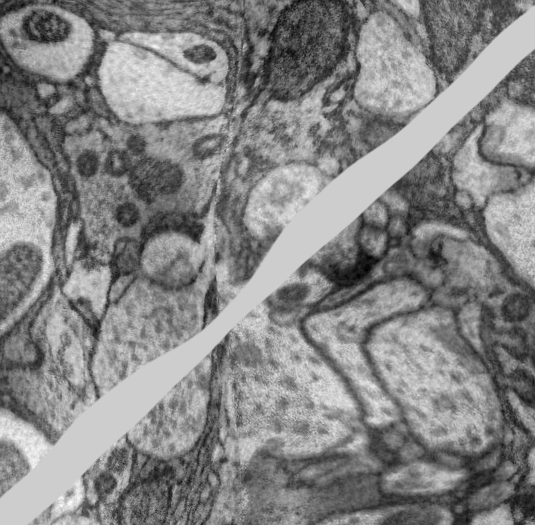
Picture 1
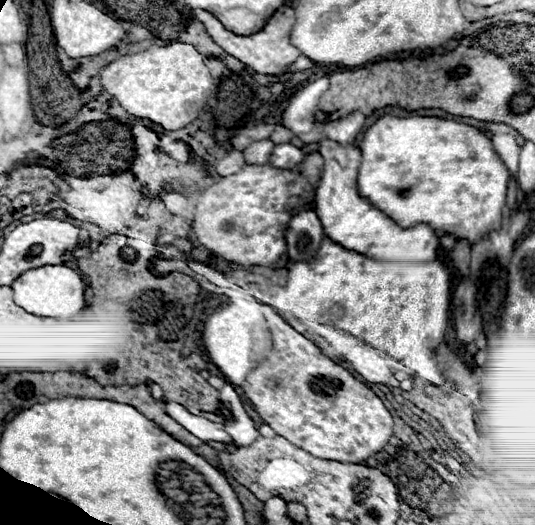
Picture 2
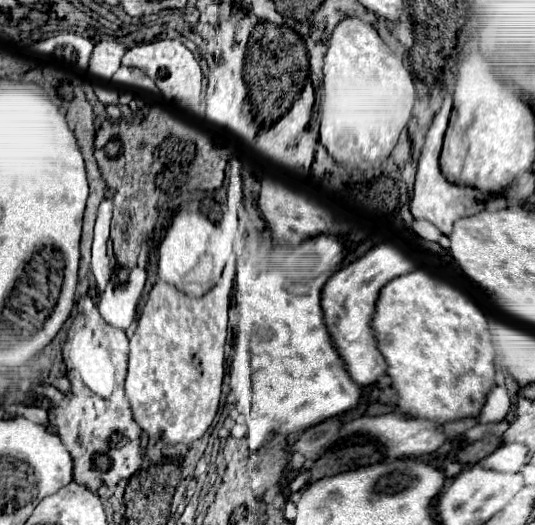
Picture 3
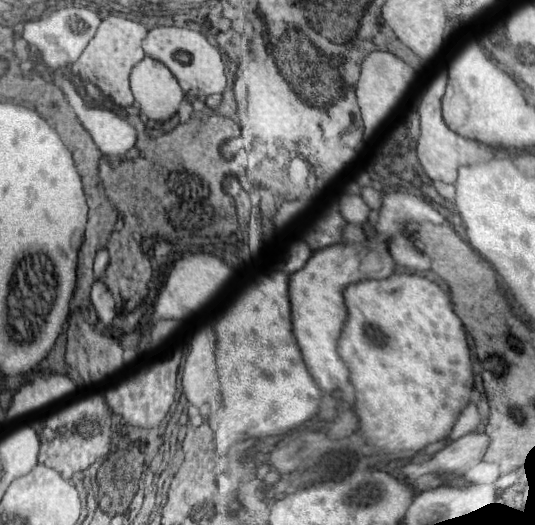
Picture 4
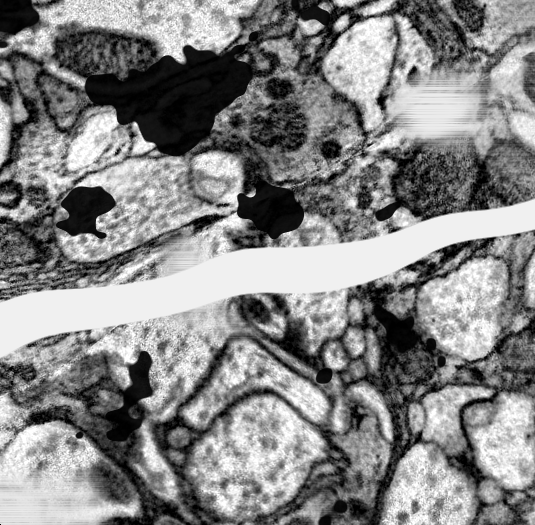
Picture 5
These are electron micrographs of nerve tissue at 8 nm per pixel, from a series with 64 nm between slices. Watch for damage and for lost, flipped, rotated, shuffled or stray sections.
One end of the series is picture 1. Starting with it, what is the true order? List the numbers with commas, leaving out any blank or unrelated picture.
1, 5, 3, 2, 4

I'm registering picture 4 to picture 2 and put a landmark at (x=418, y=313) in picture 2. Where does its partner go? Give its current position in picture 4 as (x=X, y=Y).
(x=270, y=399)

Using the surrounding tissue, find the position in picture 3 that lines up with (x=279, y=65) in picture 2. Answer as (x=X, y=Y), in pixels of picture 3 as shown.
(x=425, y=223)

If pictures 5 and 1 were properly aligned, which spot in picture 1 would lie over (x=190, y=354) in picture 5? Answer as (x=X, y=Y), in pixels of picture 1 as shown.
(x=301, y=379)

